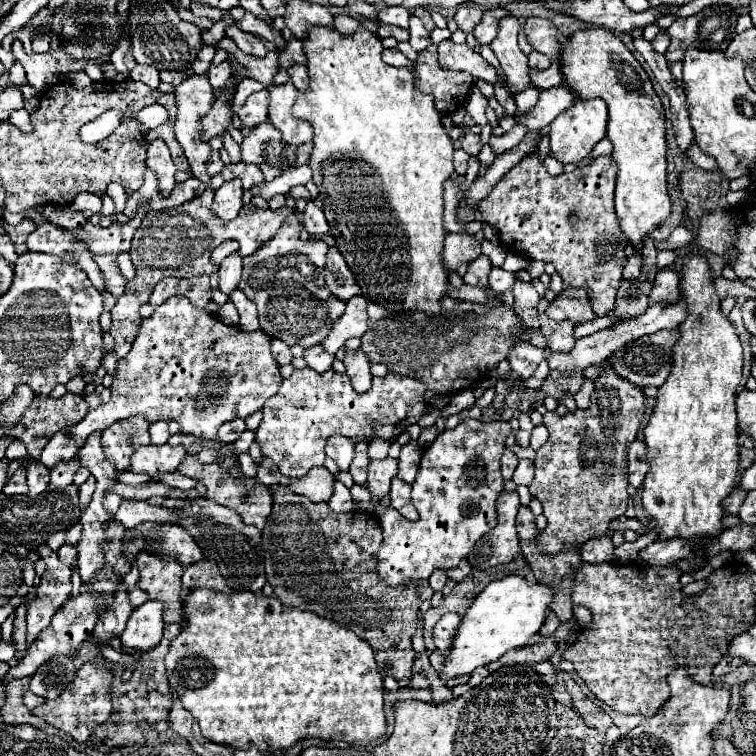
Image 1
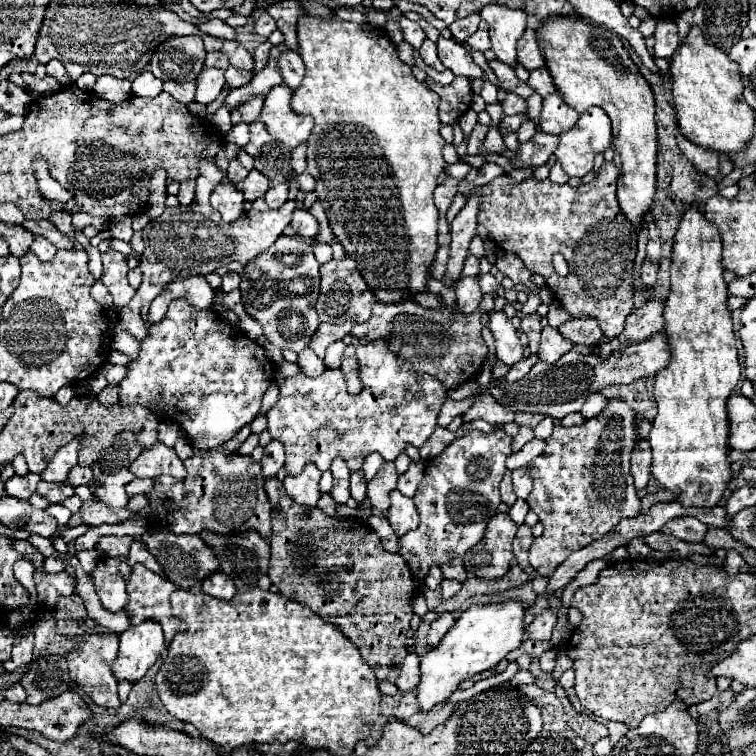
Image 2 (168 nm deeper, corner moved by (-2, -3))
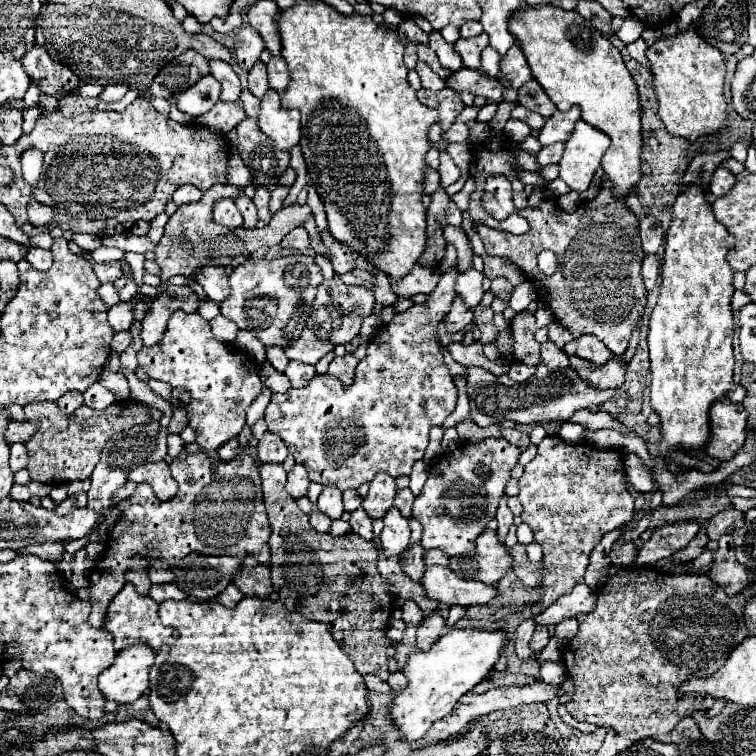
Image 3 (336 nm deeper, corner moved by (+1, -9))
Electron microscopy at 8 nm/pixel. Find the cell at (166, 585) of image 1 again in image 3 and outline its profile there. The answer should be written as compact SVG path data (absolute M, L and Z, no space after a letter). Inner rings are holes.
M126 583L122 591L112 599L108 607L108 623L104 623L104 629L112 633L116 651L136 645L136 643L148 643L152 649L160 649L164 643L176 643L178 631L174 627L166 627L158 619L158 603L150 595L140 595L132 583Z

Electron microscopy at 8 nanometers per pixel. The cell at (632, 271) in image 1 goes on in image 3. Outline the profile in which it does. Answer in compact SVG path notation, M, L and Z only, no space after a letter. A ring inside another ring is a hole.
M646 257L642 263L642 277L648 291L656 285L658 273L660 273L660 257Z

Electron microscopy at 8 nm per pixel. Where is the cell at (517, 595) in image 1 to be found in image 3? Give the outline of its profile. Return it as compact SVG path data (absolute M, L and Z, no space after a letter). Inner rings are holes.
M452 629L442 635L430 651L418 651L408 657L402 673L410 681L402 693L392 701L392 719L398 725L402 737L416 741L426 735L436 719L446 717L456 701L468 693L474 685L488 677L500 659L500 651L506 641L506 631L484 631L484 629Z

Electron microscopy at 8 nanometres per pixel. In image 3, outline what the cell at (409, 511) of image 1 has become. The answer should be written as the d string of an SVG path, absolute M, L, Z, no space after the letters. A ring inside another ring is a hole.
M390 507L386 517L384 517L384 529L382 529L382 535L380 535L380 543L382 543L386 557L398 555L410 543L408 519L402 517L396 507Z

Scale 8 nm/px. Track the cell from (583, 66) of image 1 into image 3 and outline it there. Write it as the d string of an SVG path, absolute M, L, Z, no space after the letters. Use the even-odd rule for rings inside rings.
M554 5L516 11L510 31L516 35L534 79L542 83L554 105L562 111L578 105L582 119L612 139L612 145L602 157L602 167L612 181L614 197L624 199L642 179L642 109L636 83L624 67L620 51L582 15Z

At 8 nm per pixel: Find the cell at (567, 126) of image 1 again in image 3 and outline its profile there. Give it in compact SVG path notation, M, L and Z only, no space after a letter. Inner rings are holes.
M580 119L574 133L566 141L564 155L558 163L560 177L566 181L566 185L578 193L586 191L608 147L610 137Z

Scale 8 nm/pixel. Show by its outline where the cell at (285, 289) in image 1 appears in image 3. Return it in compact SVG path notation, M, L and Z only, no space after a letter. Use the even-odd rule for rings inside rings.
M294 253L276 259L248 259L230 275L230 295L222 301L222 315L232 319L240 329L254 333L266 347L290 347L306 327L306 317L316 297L316 287L324 281L314 259Z

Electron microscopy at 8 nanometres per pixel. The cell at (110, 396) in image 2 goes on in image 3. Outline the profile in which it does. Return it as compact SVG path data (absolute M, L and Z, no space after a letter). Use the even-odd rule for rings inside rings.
M104 369L98 381L100 381L100 383L106 387L106 389L110 389L110 391L116 395L116 399L124 401L124 399L128 399L128 397L130 397L128 379L126 379L122 373L112 373L112 371Z

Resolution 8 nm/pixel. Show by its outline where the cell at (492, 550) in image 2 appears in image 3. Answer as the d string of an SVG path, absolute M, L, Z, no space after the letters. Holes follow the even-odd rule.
M486 529L476 539L476 553L468 557L452 557L450 569L466 579L476 579L486 585L498 583L512 567L512 555L508 547L500 543L498 533Z

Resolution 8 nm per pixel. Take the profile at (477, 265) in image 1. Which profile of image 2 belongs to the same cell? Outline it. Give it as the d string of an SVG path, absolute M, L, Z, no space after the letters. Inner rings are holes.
M461 277L455 285L455 295L457 295L457 311L463 315L471 315L477 311L479 301L481 301L481 291L479 291L479 281L477 277Z

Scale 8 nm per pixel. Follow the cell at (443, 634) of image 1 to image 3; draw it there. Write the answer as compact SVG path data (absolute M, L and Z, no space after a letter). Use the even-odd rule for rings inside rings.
M432 613L430 617L426 617L420 623L420 629L416 633L418 649L428 651L440 639L440 635L444 633L444 627L446 627L446 619L440 613Z

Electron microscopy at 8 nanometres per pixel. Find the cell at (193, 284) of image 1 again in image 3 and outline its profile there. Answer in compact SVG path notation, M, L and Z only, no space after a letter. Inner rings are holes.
M168 285L164 293L152 301L150 311L142 319L140 337L144 345L150 347L158 343L158 339L162 339L162 333L166 331L166 323L176 309L194 313L198 305L200 305L200 299L188 285Z

